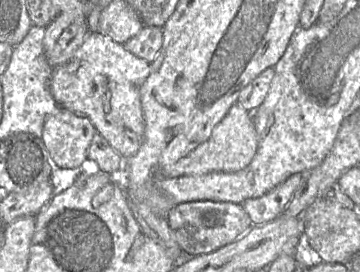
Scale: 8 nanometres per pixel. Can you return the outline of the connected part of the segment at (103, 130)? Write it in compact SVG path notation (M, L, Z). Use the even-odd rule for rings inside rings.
M90 33L75 55L52 70L50 91L63 109L90 119L96 131L124 159L134 156L145 137L140 89L150 74L150 63L102 33Z

